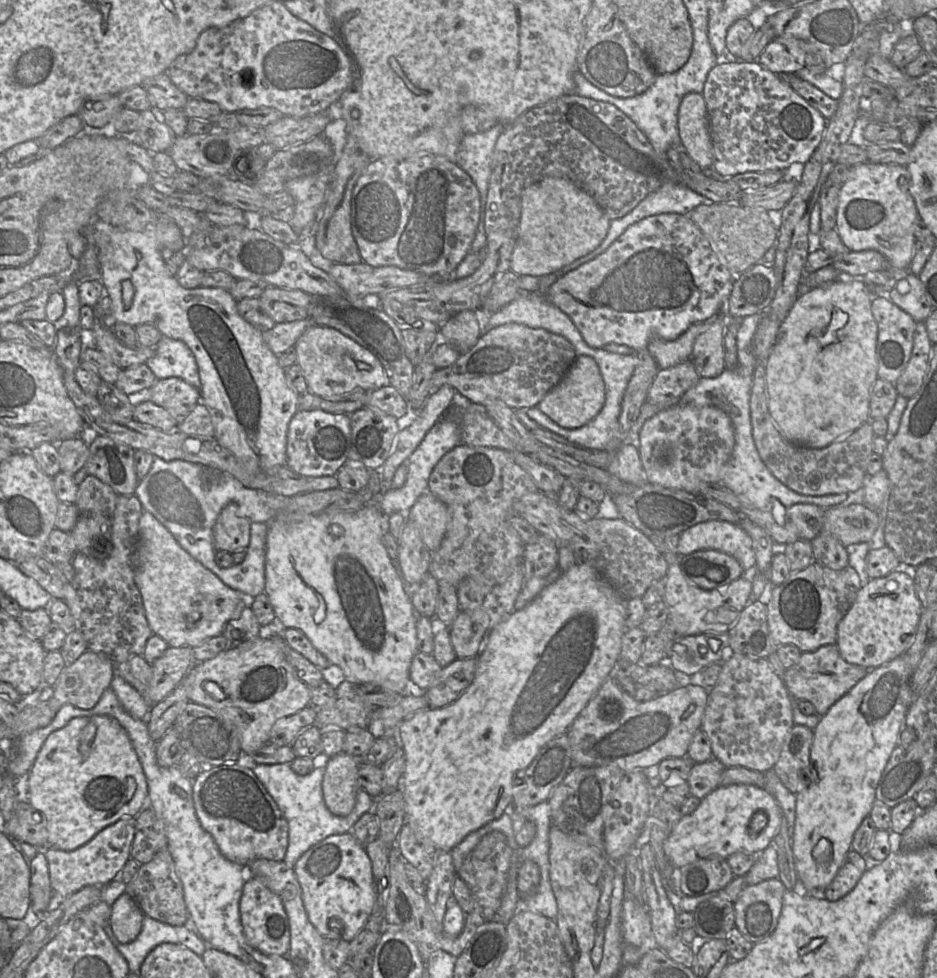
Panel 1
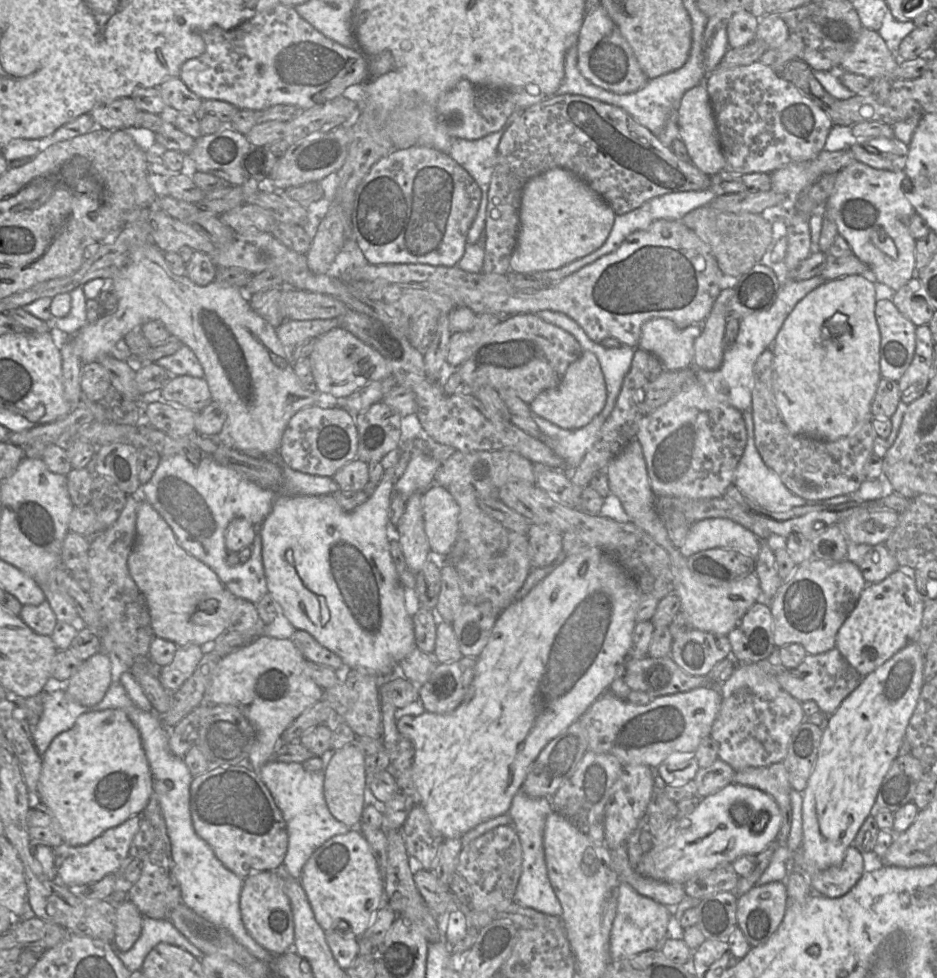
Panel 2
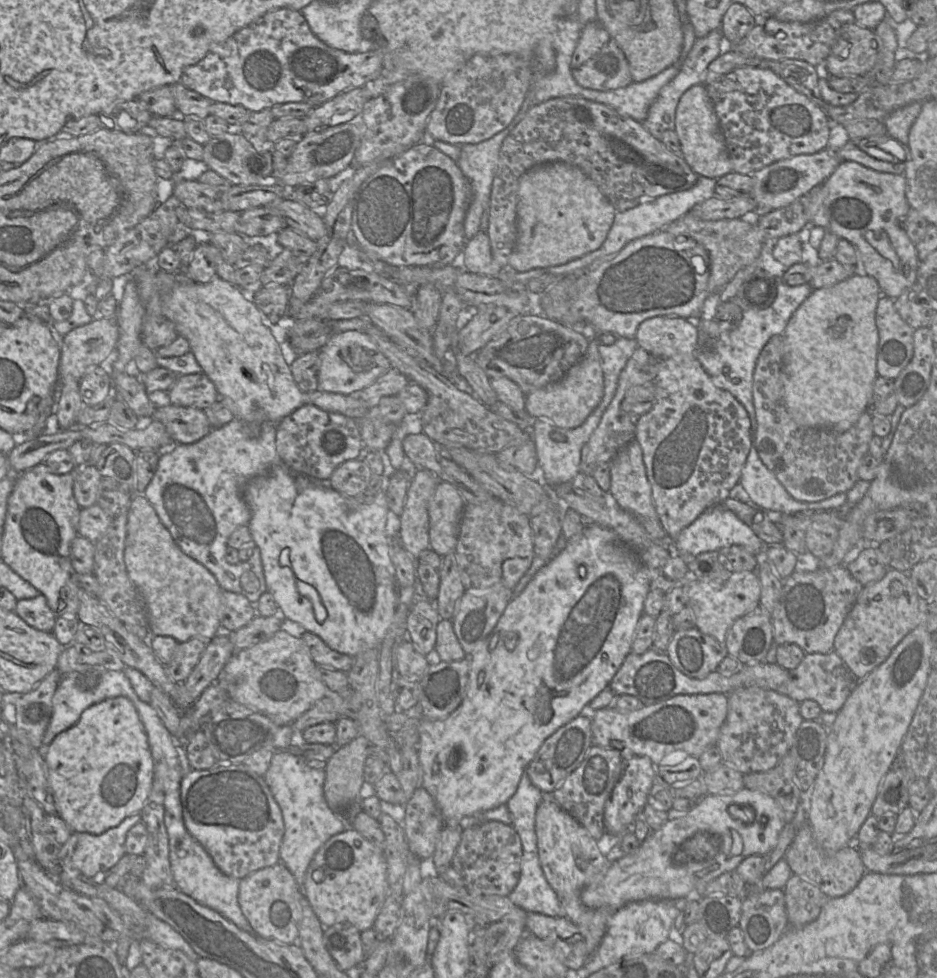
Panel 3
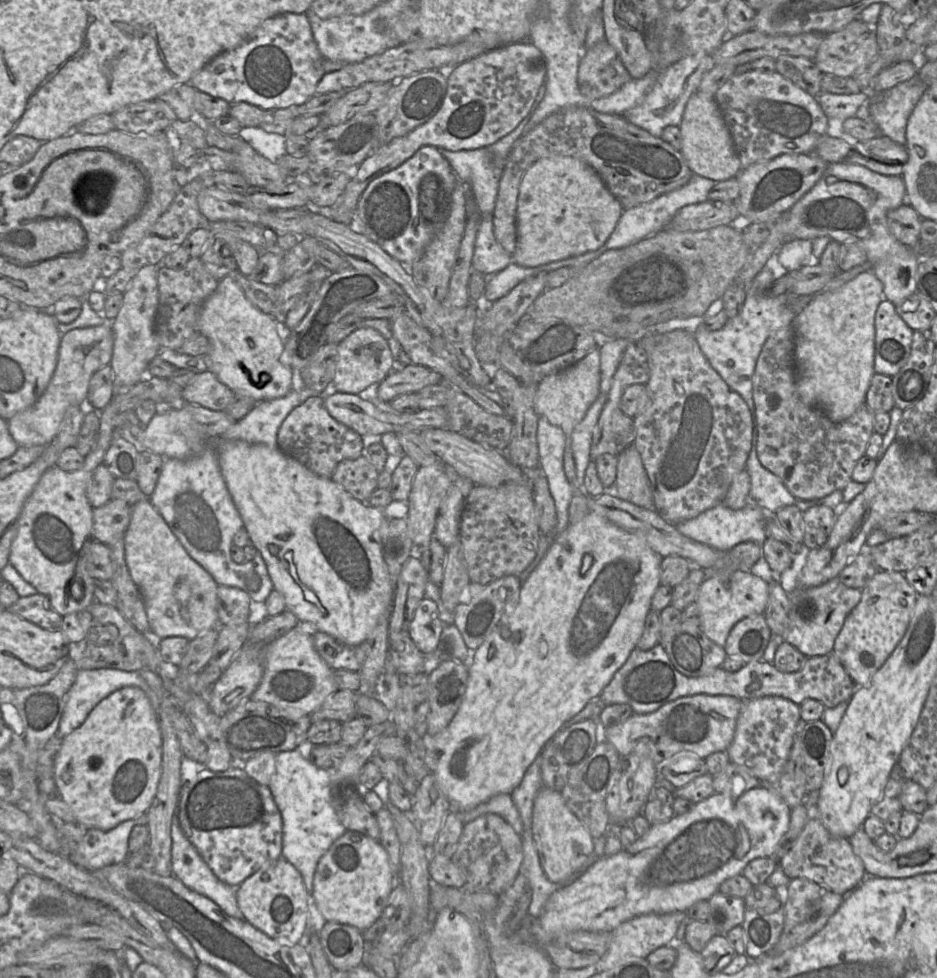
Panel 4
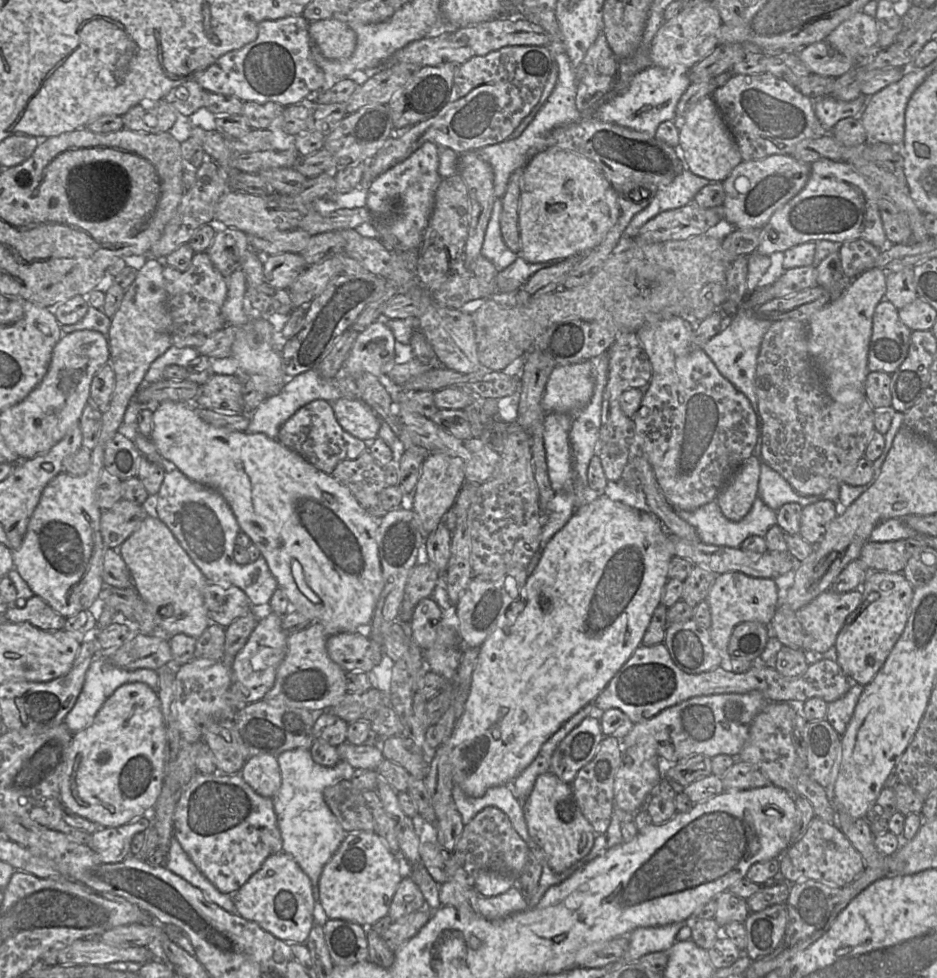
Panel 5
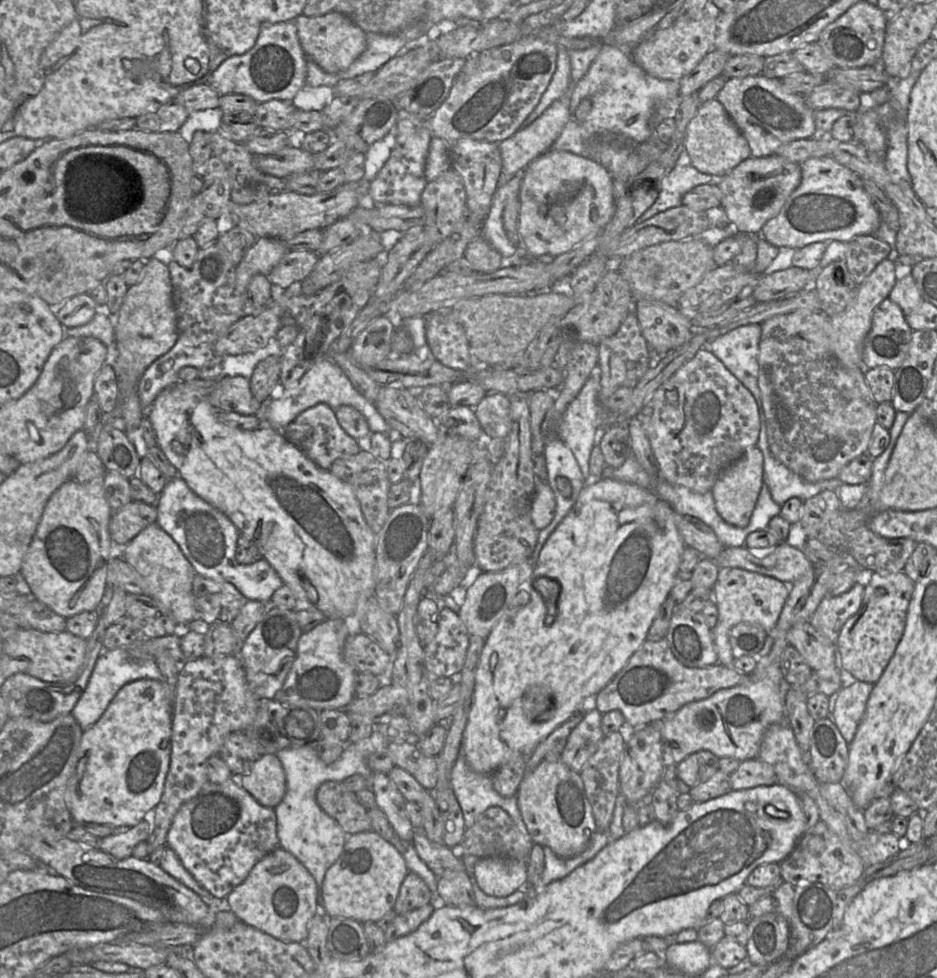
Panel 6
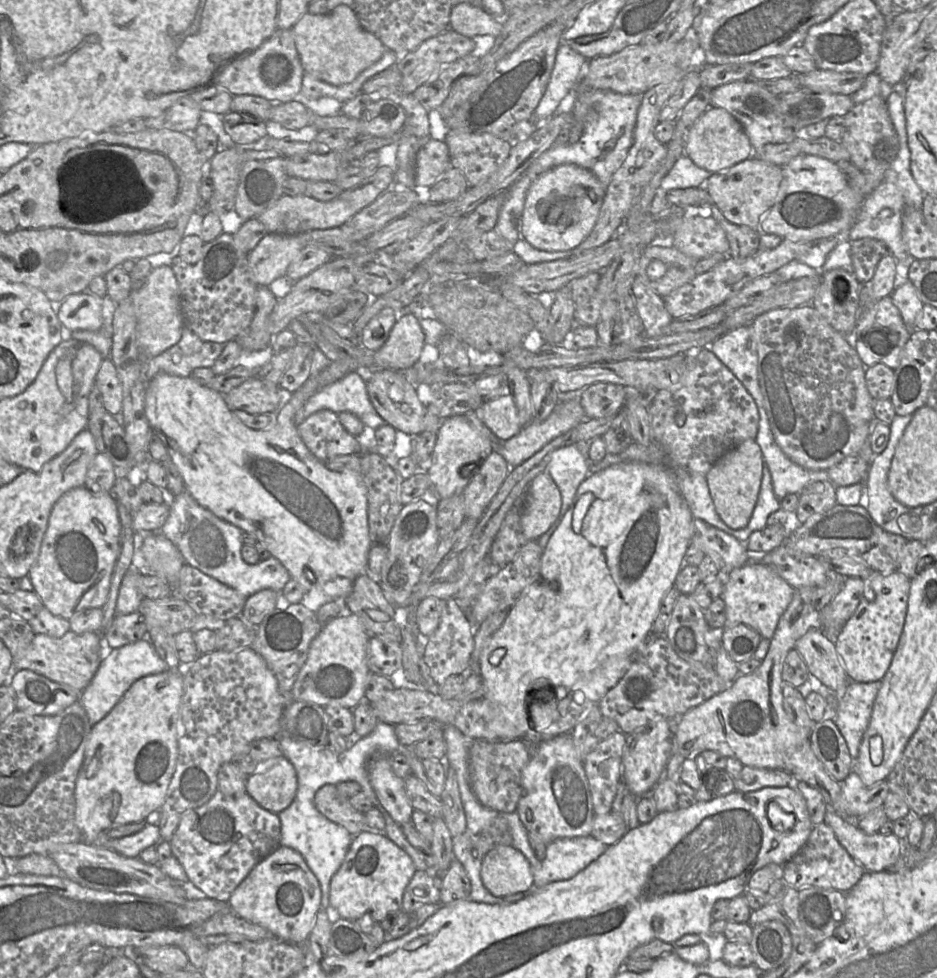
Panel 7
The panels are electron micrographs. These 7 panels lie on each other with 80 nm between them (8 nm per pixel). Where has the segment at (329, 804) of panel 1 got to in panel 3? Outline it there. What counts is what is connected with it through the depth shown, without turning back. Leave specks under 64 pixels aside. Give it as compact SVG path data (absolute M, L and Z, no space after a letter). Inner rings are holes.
M360 734L347 745L336 747L335 752L326 763L324 797L329 808L344 823L345 830L355 830L351 827L350 822L358 812L363 811L360 790L364 782L364 763L370 744L369 740Z

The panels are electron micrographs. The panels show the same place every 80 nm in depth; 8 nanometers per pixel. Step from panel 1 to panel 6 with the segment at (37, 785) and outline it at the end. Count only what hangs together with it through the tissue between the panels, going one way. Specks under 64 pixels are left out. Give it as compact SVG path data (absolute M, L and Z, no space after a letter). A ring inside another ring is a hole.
M139 679L124 685L112 699L105 712L91 727L83 730L79 757L67 781L64 793L66 806L75 824L96 823L112 827L131 827L142 821L146 813L155 808L161 799L169 769L171 753L172 716L176 687L171 687L164 679Z

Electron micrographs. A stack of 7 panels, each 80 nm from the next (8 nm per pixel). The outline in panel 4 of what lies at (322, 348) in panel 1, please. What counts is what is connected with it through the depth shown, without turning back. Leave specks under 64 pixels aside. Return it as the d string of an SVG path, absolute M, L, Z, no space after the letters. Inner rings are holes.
M361 327L337 344L335 375L331 390L350 394L370 394L394 368L396 359L390 348L389 340L370 327Z

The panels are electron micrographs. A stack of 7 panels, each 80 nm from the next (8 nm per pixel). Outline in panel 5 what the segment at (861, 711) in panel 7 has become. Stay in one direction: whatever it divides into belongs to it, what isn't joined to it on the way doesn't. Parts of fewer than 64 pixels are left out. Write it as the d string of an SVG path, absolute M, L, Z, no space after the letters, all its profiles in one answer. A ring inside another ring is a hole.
M853 683L845 695L828 703L825 719L840 736L845 733L863 690L864 686Z

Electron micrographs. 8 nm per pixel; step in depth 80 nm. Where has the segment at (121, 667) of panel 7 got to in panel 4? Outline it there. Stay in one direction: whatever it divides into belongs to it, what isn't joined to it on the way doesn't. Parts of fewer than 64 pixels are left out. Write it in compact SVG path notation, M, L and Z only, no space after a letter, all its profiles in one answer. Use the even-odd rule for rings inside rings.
M98 668L91 670L78 670L76 679L65 696L65 706L59 722L57 736L63 738L78 728L85 721L91 710L112 692L127 686L141 688L149 697L154 710L157 713L161 705L161 699L146 683L138 671L124 671L111 668Z

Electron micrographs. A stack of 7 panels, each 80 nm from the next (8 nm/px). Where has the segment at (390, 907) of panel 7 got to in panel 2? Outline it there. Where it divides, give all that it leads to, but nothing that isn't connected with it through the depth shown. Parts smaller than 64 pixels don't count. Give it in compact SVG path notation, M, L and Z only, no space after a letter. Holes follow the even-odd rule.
M350 829L345 834L333 836L317 848L302 868L300 884L320 927L327 932L335 921L346 921L352 931L336 933L347 939L361 936L375 912L382 903L386 903L384 881L359 829Z

